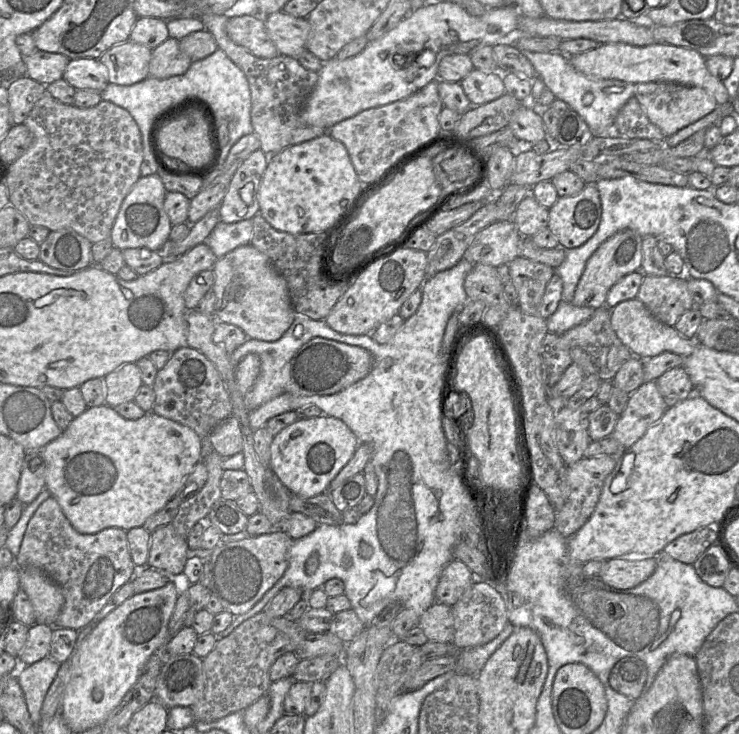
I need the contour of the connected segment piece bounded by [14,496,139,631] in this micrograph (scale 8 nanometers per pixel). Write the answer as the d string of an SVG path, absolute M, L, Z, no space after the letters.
M53 496L48 497L38 507L28 522L14 565L19 569L36 567L61 588L65 602L53 628L69 628L76 631L90 625L112 595L122 585L131 581L139 570L134 565L128 549L127 531L112 527L96 534L81 534L73 528Z

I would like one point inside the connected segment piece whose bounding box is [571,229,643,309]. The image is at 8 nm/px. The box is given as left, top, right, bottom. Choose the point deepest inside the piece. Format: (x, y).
(621, 254)

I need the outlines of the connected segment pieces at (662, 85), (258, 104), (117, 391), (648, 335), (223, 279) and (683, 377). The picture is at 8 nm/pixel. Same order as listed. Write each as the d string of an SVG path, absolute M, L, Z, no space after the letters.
M647 82L634 85L634 97L638 100L648 119L666 137L711 113L718 105L713 96L696 86L667 82Z
M210 14L200 18L204 24L204 29L209 31L214 37L219 49L244 72L251 92L251 122L253 133L260 140L260 149L268 156L274 155L281 150L305 141L309 141L323 135L328 130L321 127L310 126L303 121L303 109L306 101L318 82L318 72L307 70L297 60L297 58L278 54L273 58L259 58L250 53L240 45L234 43L227 35L226 24L230 14Z
M127 363L107 374L104 378L105 404L116 407L119 404L134 401L143 385L140 368L137 363Z
M637 298L620 302L610 310L611 327L620 341L629 348L634 356L643 360L663 352L672 352L687 357L697 347L695 339L679 334L674 326L668 326L655 318L648 308Z
M251 244L239 246L216 260L213 291L216 320L241 328L249 339L277 341L296 317L285 279L269 258Z
M683 365L667 370L655 382L668 407L694 394L694 386Z

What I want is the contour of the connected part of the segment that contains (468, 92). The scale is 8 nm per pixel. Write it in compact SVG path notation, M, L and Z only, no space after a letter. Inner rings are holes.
M473 69L460 85L472 106L489 103L506 93L502 74Z

